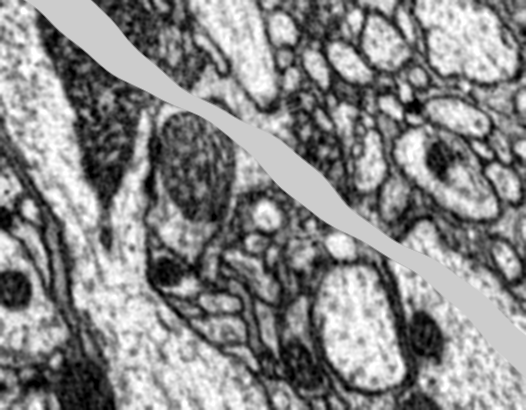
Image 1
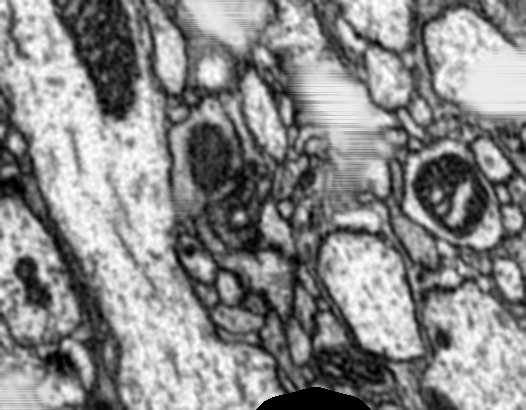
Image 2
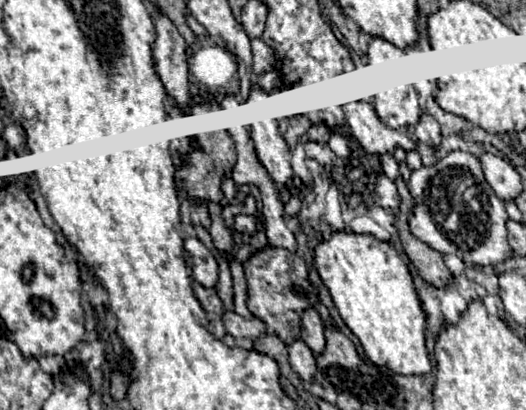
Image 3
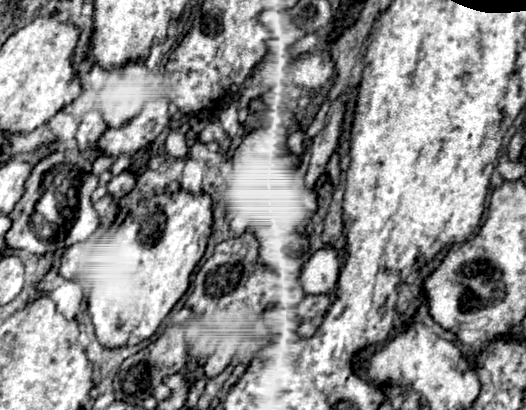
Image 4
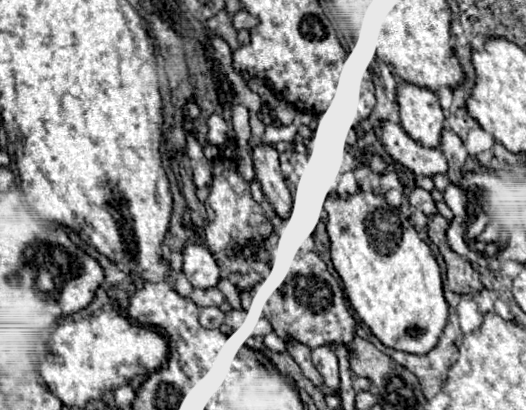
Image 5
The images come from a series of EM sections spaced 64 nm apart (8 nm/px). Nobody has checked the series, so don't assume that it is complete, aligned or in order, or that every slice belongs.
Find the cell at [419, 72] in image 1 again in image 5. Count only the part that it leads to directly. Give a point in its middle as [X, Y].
[455, 149]

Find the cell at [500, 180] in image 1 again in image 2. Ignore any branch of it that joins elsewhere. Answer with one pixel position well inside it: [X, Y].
[513, 219]

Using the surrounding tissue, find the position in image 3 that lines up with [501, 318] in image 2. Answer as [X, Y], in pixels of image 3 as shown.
[504, 336]

